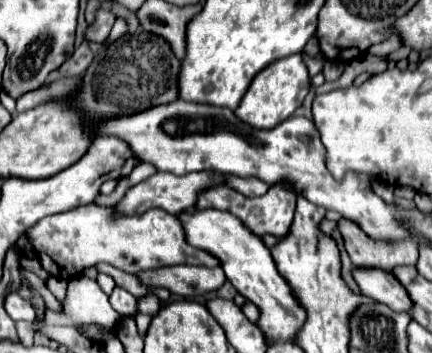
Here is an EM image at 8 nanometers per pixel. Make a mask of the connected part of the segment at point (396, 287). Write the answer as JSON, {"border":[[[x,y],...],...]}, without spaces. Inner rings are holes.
{"border":[[[354,267],[354,279],[366,297],[388,305],[392,311],[406,311],[406,313],[412,311],[412,299],[408,297],[406,289],[394,275],[382,269]]]}

